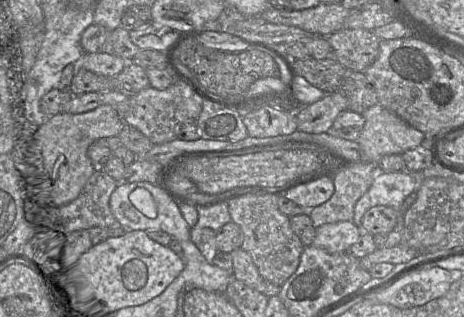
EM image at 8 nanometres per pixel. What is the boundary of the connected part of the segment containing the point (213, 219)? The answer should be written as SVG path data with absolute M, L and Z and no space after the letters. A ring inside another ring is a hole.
M222 201L212 205L198 206L198 218L196 224L190 230L190 240L198 248L200 253L209 260L209 255L205 252L204 244L201 242L201 231L209 228L217 232L221 227L231 221L227 201Z

